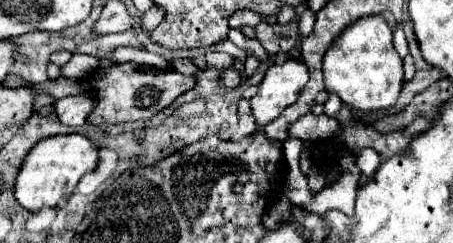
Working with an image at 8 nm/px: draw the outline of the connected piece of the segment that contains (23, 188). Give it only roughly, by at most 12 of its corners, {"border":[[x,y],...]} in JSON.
{"border":[[70,133],[36,143],[16,179],[18,203],[60,207],[98,165]]}

